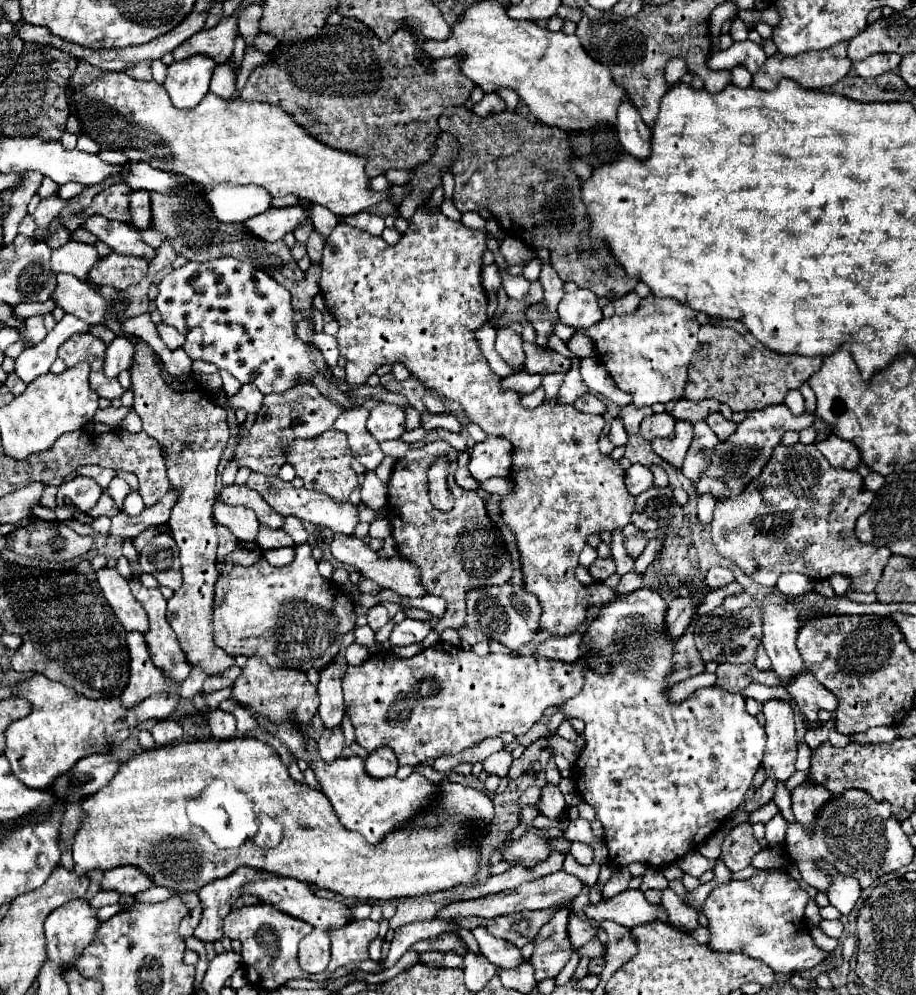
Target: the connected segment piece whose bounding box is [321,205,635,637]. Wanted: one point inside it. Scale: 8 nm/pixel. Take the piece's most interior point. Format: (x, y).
(420, 302)

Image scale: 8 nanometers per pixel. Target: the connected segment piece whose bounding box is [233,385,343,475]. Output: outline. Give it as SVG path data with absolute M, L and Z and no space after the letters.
M299 385L281 395L265 395L265 415L259 417L247 435L233 449L233 461L237 467L247 467L263 475L277 475L287 463L285 447L295 439L315 439L333 427L333 421L343 413L341 405L323 399L313 385Z

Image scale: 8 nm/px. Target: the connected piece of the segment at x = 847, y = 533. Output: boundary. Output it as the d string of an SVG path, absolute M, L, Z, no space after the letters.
M779 443L773 449L771 461L763 467L759 479L755 479L735 501L719 501L715 505L715 517L711 523L711 537L717 553L735 563L747 577L759 585L775 587L783 573L797 571L815 581L827 579L833 573L851 579L849 589L861 593L873 593L879 577L891 557L887 547L865 545L855 537L855 521L873 503L873 493L865 491L863 477L857 471L835 469L813 445L797 443L787 447Z

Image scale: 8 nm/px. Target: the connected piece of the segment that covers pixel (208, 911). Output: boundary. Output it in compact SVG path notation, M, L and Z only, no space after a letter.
M239 869L231 877L225 877L223 881L211 881L211 885L205 885L199 891L199 899L205 905L205 911L203 911L201 923L193 935L197 939L201 939L203 943L219 941L223 937L223 919L233 909L233 905L239 897L241 885L253 877L265 877L265 875L267 873L263 873L263 871Z

